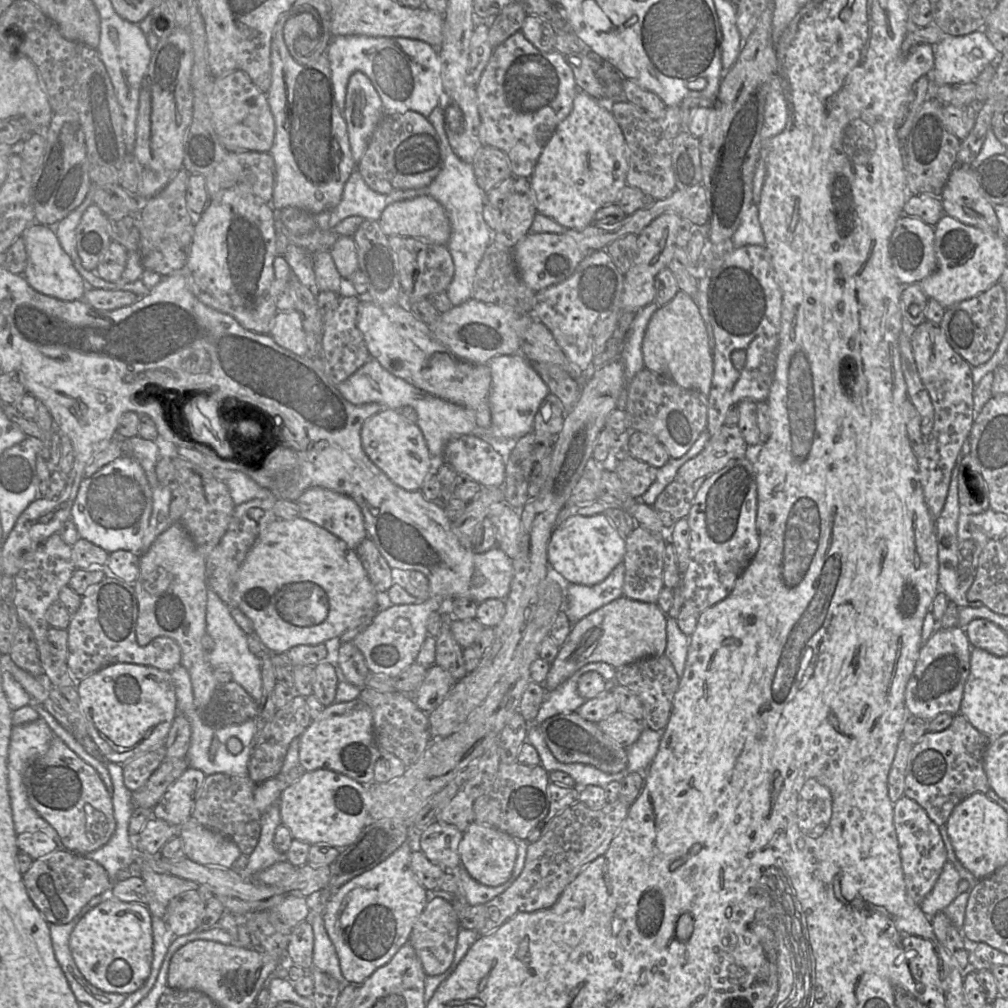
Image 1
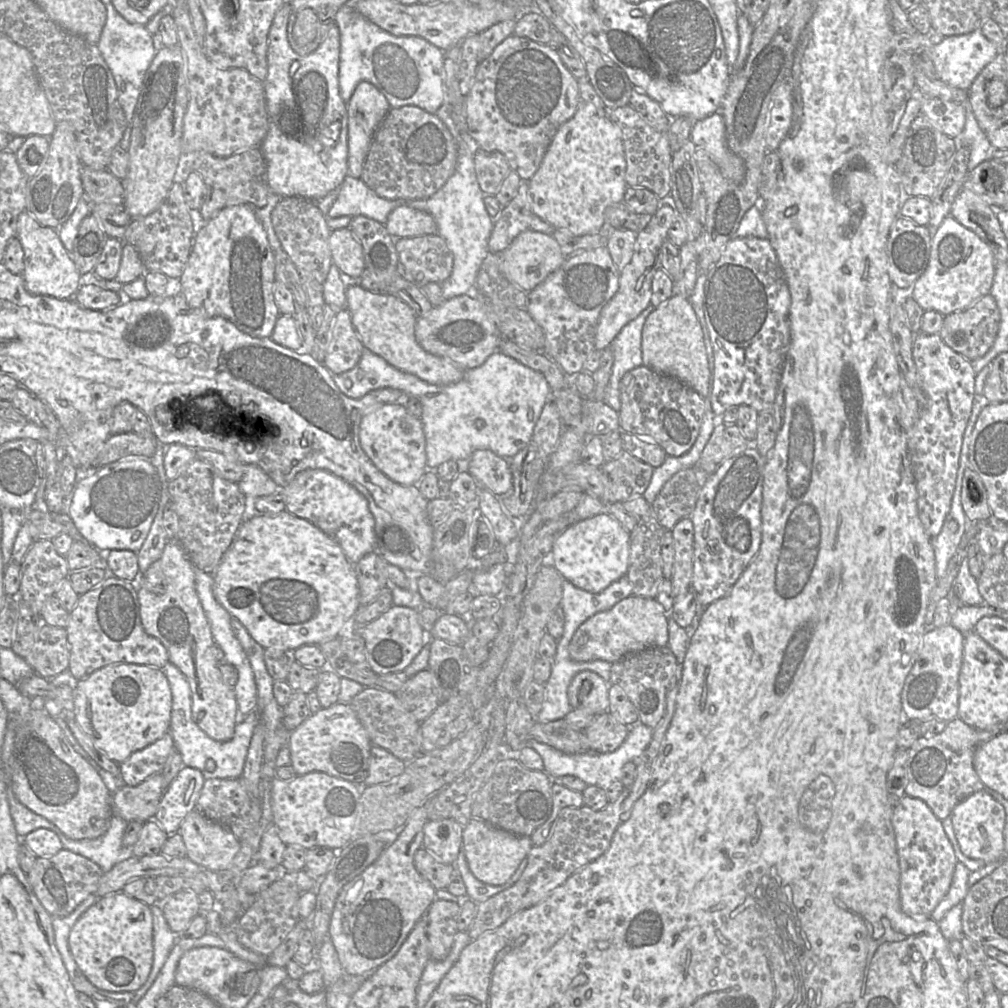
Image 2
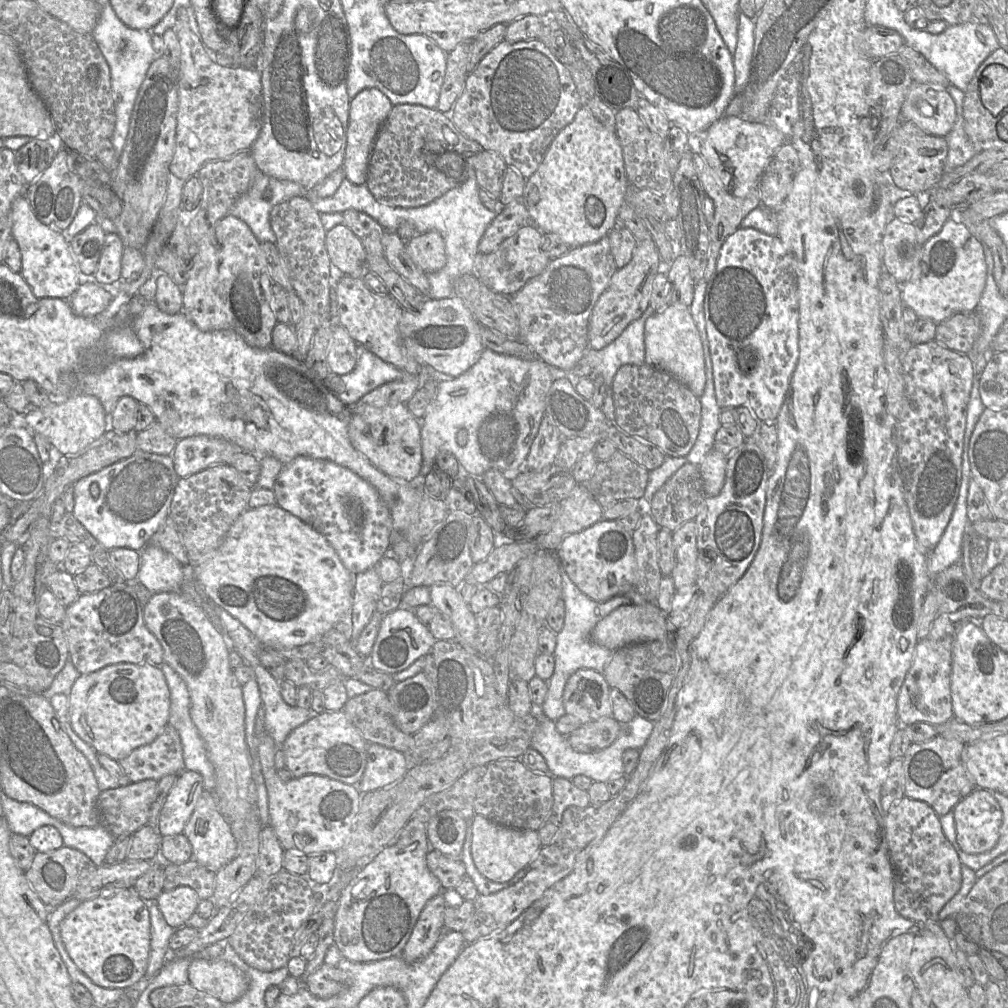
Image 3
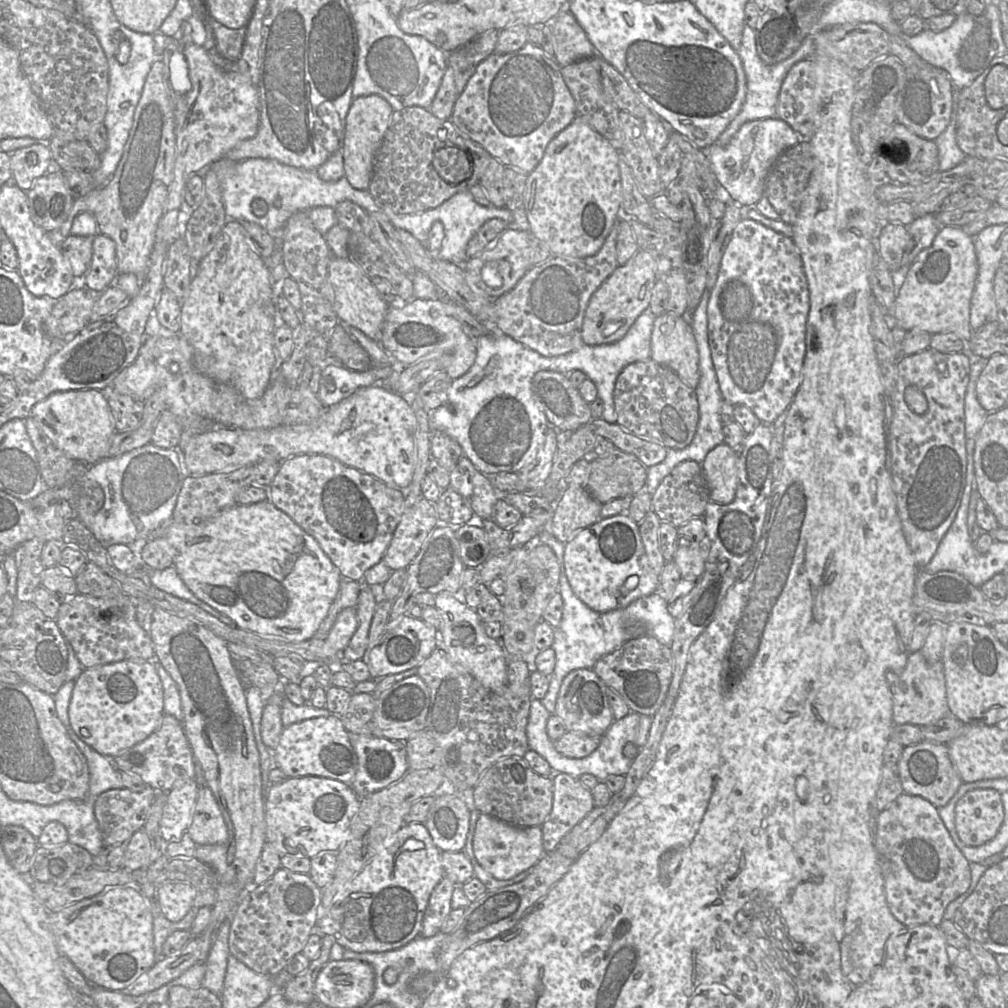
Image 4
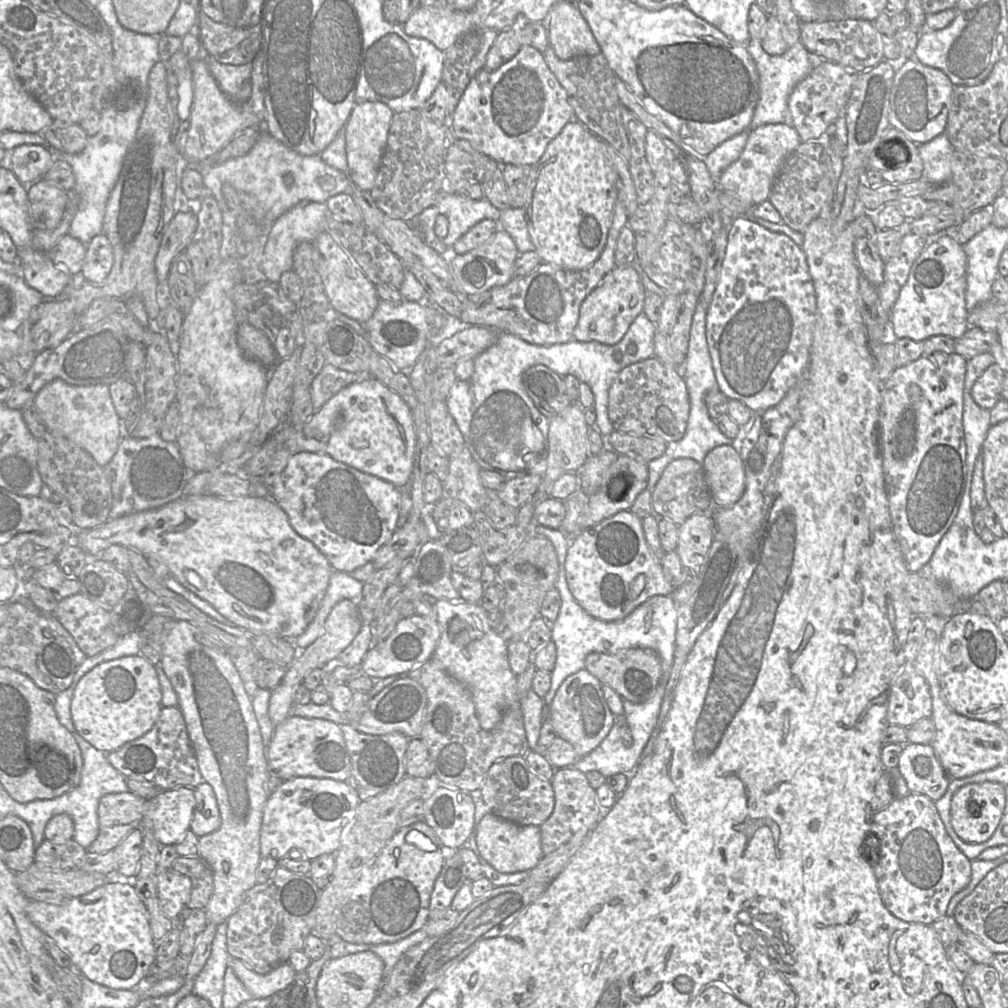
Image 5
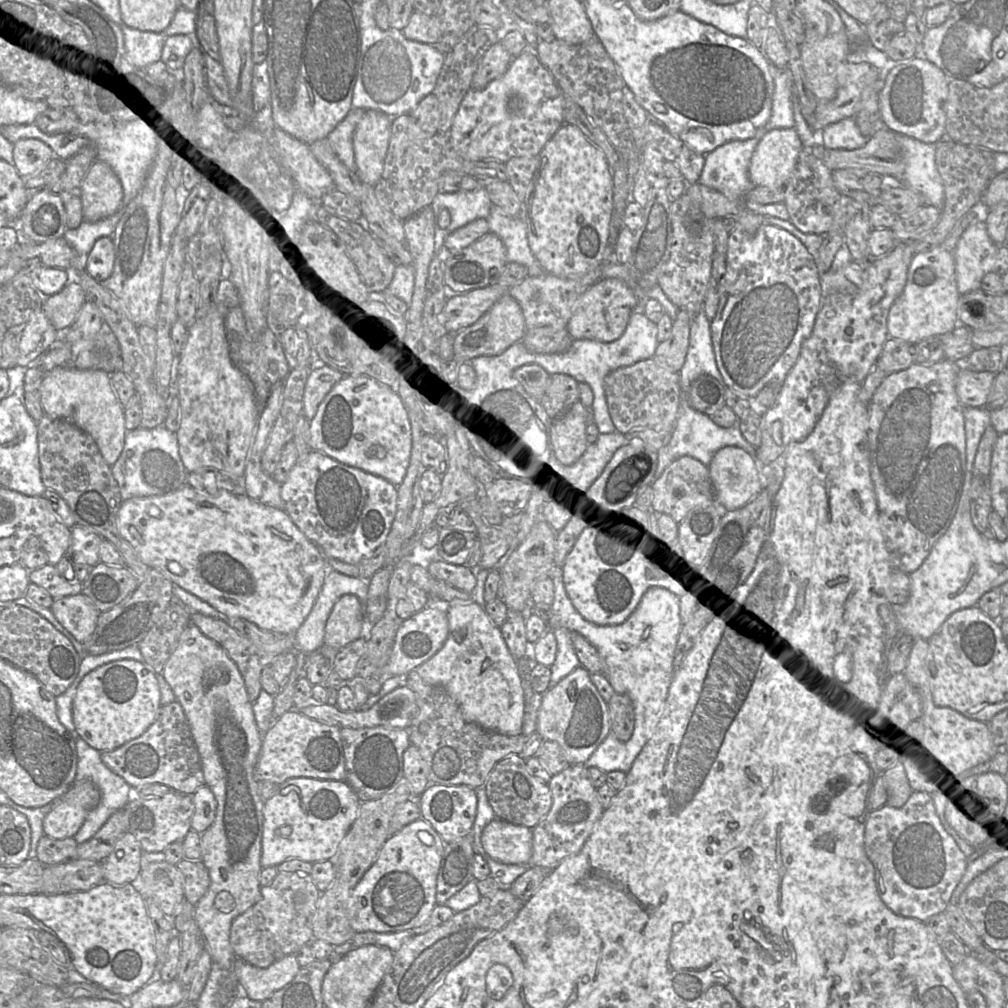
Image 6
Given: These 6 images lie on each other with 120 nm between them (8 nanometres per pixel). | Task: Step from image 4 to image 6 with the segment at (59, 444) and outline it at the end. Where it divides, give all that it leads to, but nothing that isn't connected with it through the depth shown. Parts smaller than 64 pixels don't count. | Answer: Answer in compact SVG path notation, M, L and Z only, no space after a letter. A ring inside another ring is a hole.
M58 366L46 373L38 392L45 415L70 421L87 432L95 440L105 461L113 466L123 451L127 429L124 407L111 385L110 375L102 370Z

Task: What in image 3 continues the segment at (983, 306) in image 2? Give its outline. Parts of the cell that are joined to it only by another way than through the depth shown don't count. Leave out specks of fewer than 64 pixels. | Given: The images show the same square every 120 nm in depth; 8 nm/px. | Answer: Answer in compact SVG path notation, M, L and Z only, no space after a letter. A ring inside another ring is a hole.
M978 312L958 313L937 325L935 340L952 351L968 354L981 334Z

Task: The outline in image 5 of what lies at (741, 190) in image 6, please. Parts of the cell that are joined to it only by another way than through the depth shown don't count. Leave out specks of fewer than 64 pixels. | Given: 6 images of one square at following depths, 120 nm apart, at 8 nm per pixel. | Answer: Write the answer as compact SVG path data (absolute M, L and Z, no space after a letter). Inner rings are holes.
M748 126L742 132L722 142L706 155L704 162L716 184L719 183L723 171L740 157L750 133Z

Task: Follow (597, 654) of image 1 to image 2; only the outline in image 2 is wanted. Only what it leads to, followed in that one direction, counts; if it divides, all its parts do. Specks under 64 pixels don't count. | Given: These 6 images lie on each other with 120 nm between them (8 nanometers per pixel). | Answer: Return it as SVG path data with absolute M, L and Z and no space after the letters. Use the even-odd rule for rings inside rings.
M632 595L584 621L573 634L568 650L574 661L604 660L614 663L630 653L667 645L667 612L663 606L655 598Z

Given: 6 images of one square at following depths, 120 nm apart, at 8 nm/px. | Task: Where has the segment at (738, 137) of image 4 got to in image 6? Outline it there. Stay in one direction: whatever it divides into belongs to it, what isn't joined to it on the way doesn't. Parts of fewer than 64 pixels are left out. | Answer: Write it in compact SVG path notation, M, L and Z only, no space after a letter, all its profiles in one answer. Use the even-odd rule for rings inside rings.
M795 128L772 129L760 139L749 165L754 186L784 188L803 148Z

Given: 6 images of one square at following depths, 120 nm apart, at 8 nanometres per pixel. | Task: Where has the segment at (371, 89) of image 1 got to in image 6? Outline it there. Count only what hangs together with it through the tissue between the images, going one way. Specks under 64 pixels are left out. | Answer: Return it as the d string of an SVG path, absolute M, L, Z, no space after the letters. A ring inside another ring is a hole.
M368 109L353 134L355 171L359 179L374 186L381 177L388 149L392 118L383 112Z

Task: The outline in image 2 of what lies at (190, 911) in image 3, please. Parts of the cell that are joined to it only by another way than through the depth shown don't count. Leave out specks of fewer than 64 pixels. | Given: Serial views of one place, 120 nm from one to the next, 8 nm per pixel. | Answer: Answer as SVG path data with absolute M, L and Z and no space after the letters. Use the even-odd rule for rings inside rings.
M180 890L156 904L160 904L170 929L176 935L184 933L200 913L198 895L192 890Z

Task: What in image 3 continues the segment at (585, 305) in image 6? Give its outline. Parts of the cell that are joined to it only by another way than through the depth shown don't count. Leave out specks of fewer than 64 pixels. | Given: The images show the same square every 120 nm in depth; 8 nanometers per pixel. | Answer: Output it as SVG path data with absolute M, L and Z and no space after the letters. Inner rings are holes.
M652 238L637 242L631 260L625 266L617 268L592 309L588 325L590 348L603 349L643 314L650 303L652 282L658 273L660 261L659 252Z

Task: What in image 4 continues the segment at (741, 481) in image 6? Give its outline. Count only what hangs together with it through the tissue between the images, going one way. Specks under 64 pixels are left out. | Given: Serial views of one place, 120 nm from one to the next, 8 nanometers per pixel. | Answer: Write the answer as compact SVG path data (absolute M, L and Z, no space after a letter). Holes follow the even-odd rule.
M726 443L719 444L701 463L710 501L731 503L737 489L737 450Z

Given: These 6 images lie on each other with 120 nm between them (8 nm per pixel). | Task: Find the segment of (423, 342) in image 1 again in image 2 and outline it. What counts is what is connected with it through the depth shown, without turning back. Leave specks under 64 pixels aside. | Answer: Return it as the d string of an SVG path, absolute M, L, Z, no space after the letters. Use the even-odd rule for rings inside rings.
M354 284L346 288L346 307L364 347L385 359L391 366L434 385L449 385L463 378L466 370L425 351L418 344L415 338L418 317L400 298L390 293L373 293L360 284Z

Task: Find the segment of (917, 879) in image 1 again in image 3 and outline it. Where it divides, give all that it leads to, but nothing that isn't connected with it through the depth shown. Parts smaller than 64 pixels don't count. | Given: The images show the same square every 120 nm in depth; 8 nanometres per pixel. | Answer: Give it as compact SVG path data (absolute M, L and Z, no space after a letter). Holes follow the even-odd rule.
M904 796L885 811L885 830L896 911L915 922L939 921L939 912L962 885L962 862L943 832L940 817L926 802Z

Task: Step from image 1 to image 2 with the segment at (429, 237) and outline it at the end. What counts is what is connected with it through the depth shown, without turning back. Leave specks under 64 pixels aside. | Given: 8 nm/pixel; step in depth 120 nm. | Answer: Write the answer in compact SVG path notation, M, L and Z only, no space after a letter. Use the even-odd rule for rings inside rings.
M406 205L392 210L384 226L395 238L437 233L436 222L429 213Z

